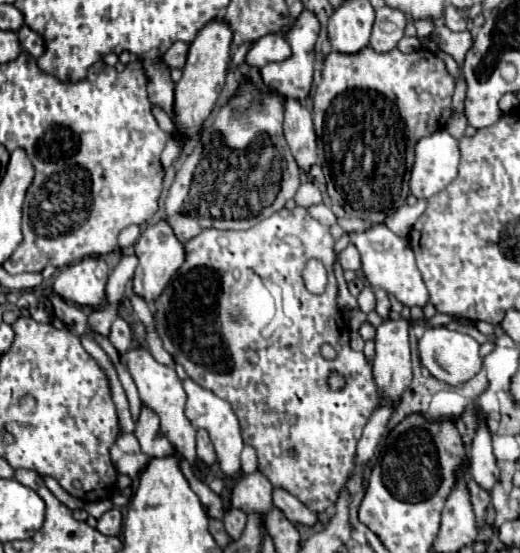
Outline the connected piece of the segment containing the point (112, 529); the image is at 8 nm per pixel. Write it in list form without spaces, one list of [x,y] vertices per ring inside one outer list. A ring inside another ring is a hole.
[[[111,509],[107,511],[99,523],[97,523],[97,529],[103,533],[103,535],[119,535],[121,533],[121,511],[119,509]]]

